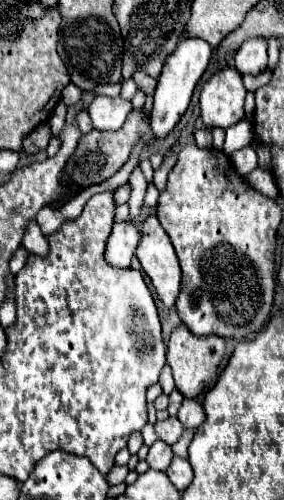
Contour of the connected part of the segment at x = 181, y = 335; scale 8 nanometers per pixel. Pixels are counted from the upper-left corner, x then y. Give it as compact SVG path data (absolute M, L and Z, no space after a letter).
M179 326L173 330L167 346L167 364L173 370L175 386L185 398L197 398L207 382L211 382L217 374L217 366L225 356L225 340L219 336L195 336L187 326Z

